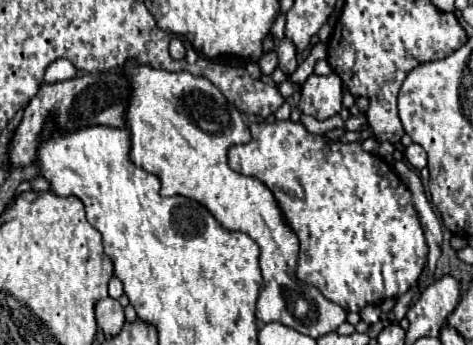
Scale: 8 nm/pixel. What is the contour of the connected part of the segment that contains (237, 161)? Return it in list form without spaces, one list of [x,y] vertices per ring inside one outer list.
[[[278,120],[278,122],[274,122],[274,124],[268,124],[268,122],[260,122],[260,124],[250,124],[250,132],[252,132],[252,140],[248,142],[248,144],[240,144],[240,146],[232,146],[230,150],[228,150],[228,164],[230,164],[230,168],[232,170],[236,170],[236,172],[240,172],[240,174],[244,174],[244,176],[252,176],[252,178],[258,178],[260,182],[264,182],[270,190],[272,190],[272,194],[274,194],[274,198],[276,198],[276,202],[278,202],[278,206],[280,206],[280,210],[282,210],[282,216],[284,216],[284,220],[286,220],[286,224],[292,228],[292,232],[298,236],[298,242],[300,242],[300,262],[298,262],[298,270],[296,270],[296,276],[302,280],[302,282],[306,282],[306,284],[310,284],[310,286],[316,286],[328,300],[332,300],[332,302],[336,302],[336,304],[340,304],[346,312],[360,312],[366,304],[380,304],[382,300],[386,300],[386,298],[394,298],[394,296],[400,296],[400,294],[406,294],[416,282],[418,282],[418,278],[420,278],[420,274],[422,274],[422,270],[424,270],[424,264],[426,264],[426,260],[428,260],[428,244],[426,244],[426,238],[424,238],[424,230],[422,230],[422,226],[420,226],[420,220],[418,220],[418,212],[414,210],[414,204],[412,204],[412,192],[408,190],[408,186],[390,170],[390,166],[386,164],[386,162],[382,162],[378,156],[374,156],[374,154],[368,154],[368,152],[364,152],[362,150],[362,144],[360,142],[348,142],[348,144],[344,144],[344,142],[340,142],[340,140],[336,140],[336,142],[328,142],[324,136],[318,136],[318,134],[310,134],[306,128],[304,128],[304,124],[298,120],[298,122],[292,122],[292,120]]]

